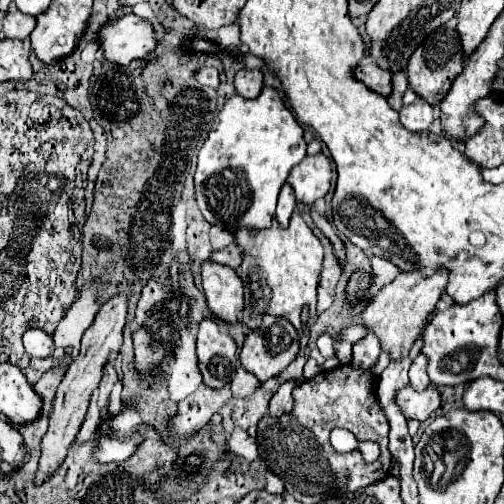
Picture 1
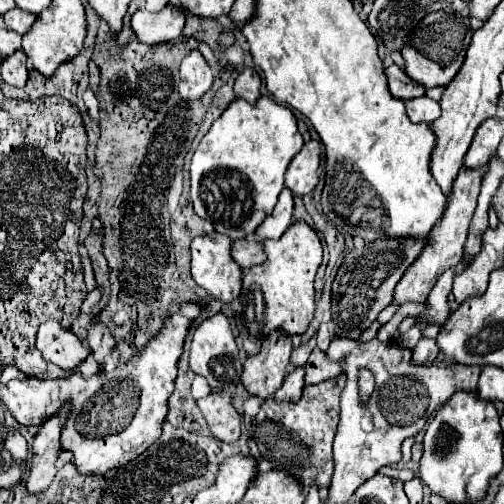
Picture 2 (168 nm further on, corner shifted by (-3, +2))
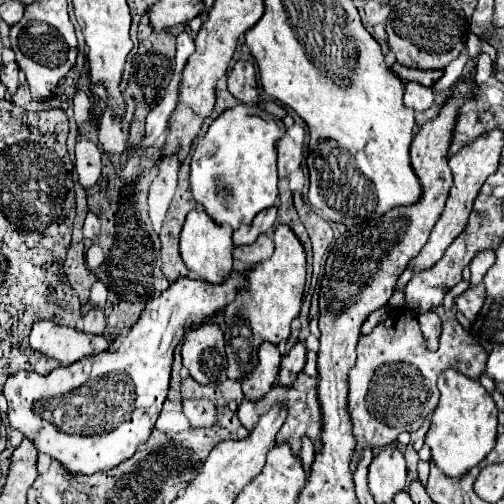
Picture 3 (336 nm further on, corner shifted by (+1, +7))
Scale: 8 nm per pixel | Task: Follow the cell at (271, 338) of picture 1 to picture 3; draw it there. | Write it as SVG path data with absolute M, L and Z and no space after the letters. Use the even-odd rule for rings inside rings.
M261 344L259 348L259 364L257 368L241 382L243 394L247 400L261 400L275 384L275 378L279 374L279 362L281 354L275 344Z

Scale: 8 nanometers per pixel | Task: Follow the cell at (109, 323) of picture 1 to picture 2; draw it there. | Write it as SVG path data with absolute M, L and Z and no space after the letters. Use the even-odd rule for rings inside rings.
M65 401L63 407L59 409L59 413L53 415L51 419L47 419L39 427L33 447L31 447L31 453L33 453L31 473L25 477L27 491L31 491L31 493L45 491L51 485L53 477L57 475L55 461L61 453L61 431L65 427L69 415L71 415L71 401Z

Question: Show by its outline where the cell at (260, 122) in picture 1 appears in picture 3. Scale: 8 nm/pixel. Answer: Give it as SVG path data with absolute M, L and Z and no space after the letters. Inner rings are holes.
M237 104L235 108L225 110L217 120L213 120L207 134L195 146L191 158L193 196L199 204L203 204L205 212L215 222L231 224L231 228L237 228L233 232L235 246L253 244L257 236L269 232L275 222L277 206L271 208L277 202L275 144L279 136L283 136L283 130L285 126L279 118L269 116L257 106ZM267 208L269 212L261 212Z

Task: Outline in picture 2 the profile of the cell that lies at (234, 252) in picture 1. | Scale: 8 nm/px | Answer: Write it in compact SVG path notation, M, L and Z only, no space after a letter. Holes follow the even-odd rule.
M237 239L237 241L233 241L233 245L231 245L231 255L233 255L233 259L235 259L243 269L249 269L249 267L259 265L259 263L265 261L265 253L263 253L261 243L249 241L249 239Z

